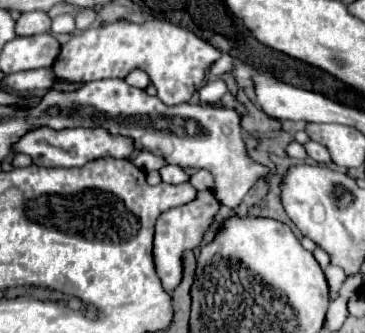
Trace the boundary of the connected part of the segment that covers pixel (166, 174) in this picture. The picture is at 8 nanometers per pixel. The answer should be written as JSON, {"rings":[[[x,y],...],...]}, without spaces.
{"rings":[[[165,165],[159,173],[161,173],[161,179],[169,185],[179,185],[179,183],[185,183],[189,179],[189,175],[177,165]]]}

